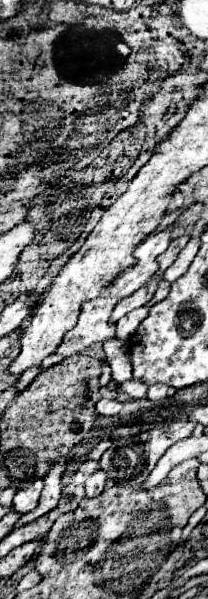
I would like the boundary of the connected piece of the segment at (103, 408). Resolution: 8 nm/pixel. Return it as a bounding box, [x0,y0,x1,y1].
[95,399,122,416]

